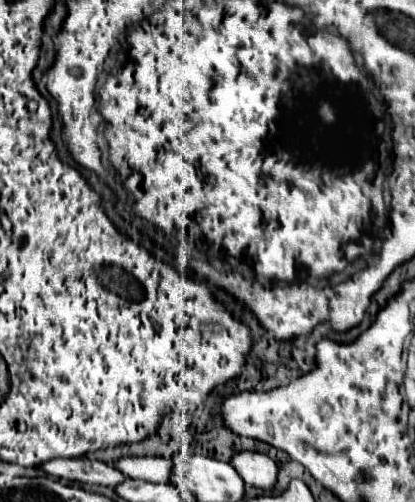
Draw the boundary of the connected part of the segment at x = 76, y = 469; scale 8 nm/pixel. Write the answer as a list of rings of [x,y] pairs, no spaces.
[[[57,458],[41,464],[41,468],[57,478],[65,478],[71,482],[83,482],[83,484],[105,484],[105,486],[117,486],[127,480],[127,476],[119,470],[115,470],[111,464],[91,458]]]

